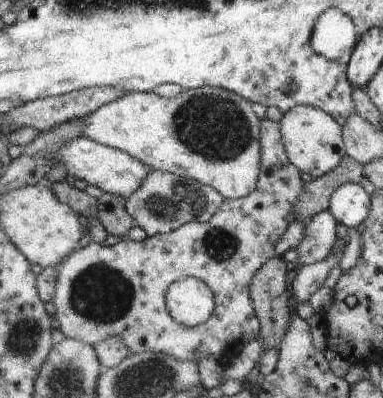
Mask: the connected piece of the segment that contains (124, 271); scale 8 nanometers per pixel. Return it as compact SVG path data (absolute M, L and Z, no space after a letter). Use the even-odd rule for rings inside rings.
M259 120L259 174L255 190L242 199L224 199L221 208L206 223L188 222L171 232L147 237L142 243L123 238L113 246L90 243L78 249L58 265L59 280L52 300L59 330L66 338L77 339L96 346L111 337L118 336L129 355L153 351L173 358L197 362L201 357L213 357L222 368L230 358L259 337L259 323L249 298L249 283L253 275L275 257L274 246L287 230L287 224L295 218L295 205L303 190L301 173L285 156L278 123ZM191 277L206 284L214 297L214 310L209 319L196 327L178 325L166 312L165 293L170 283Z

